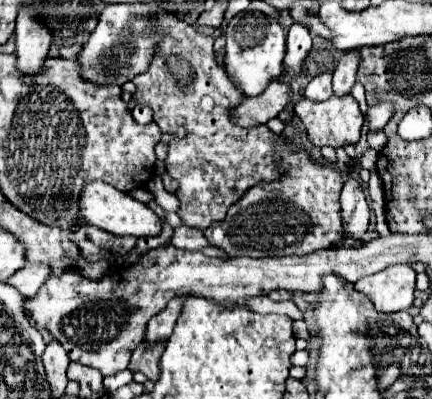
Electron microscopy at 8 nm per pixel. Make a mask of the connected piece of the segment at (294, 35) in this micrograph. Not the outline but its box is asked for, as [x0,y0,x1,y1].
[285,21,311,75]

